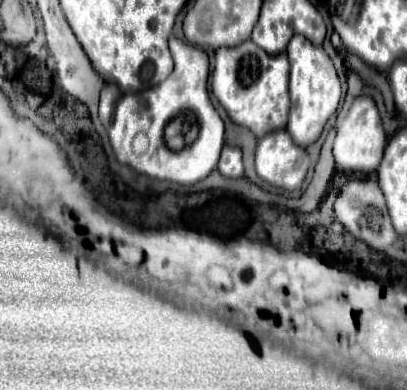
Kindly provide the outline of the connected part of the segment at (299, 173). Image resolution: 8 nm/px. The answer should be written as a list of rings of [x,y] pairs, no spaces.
[[[279,129],[259,139],[255,169],[269,185],[293,191],[303,185],[309,169],[309,155],[303,147],[293,143],[285,129]]]

